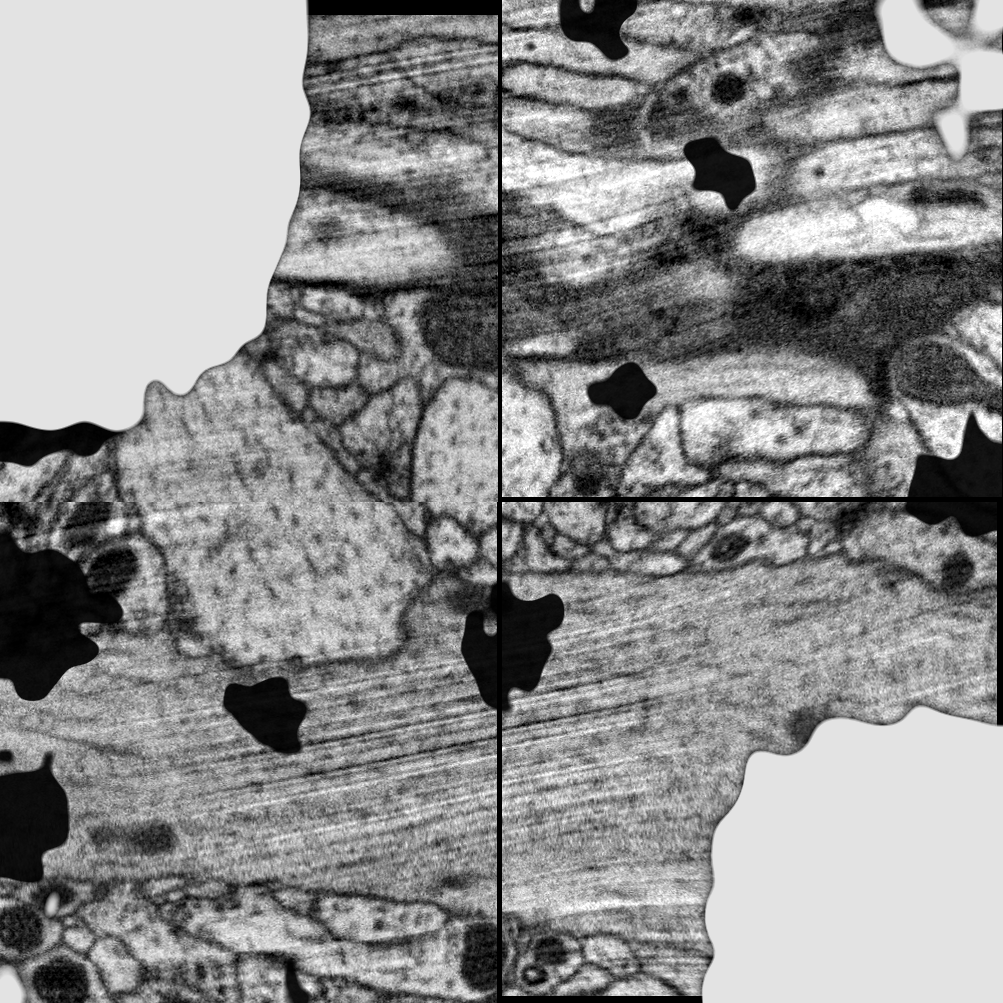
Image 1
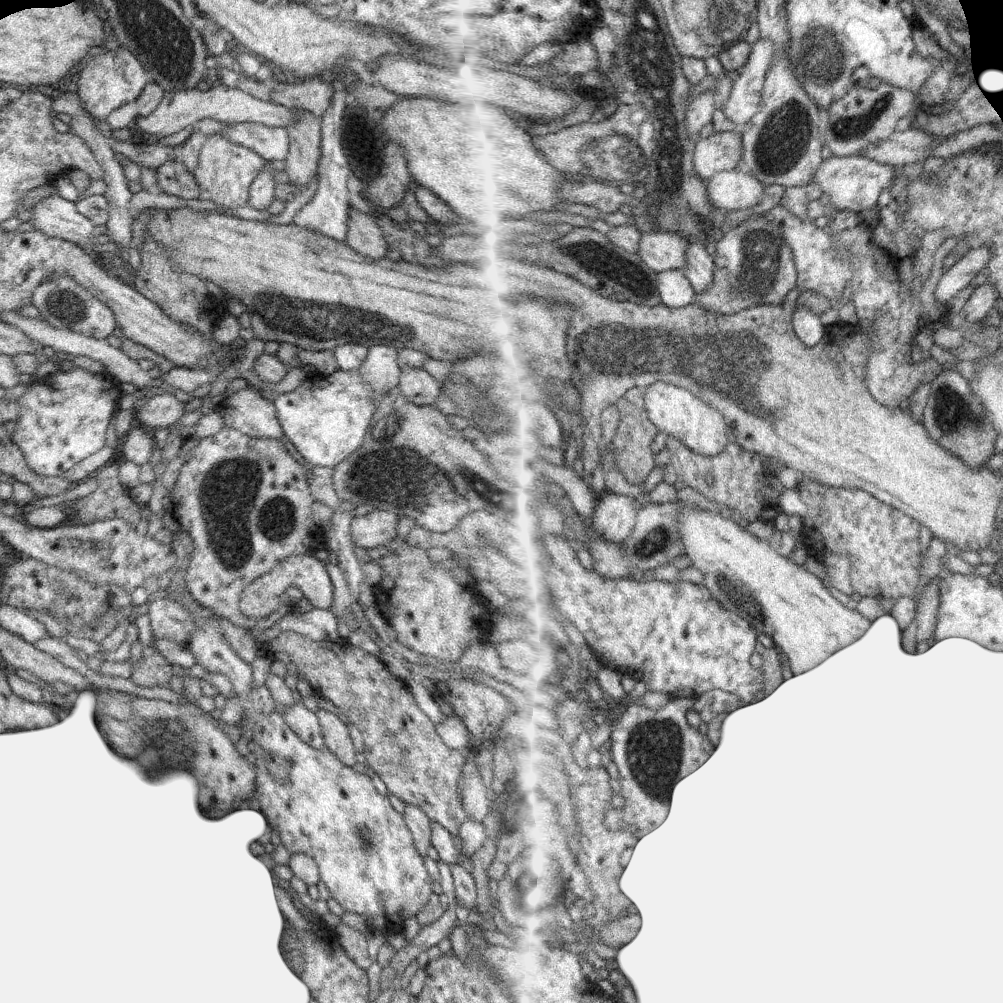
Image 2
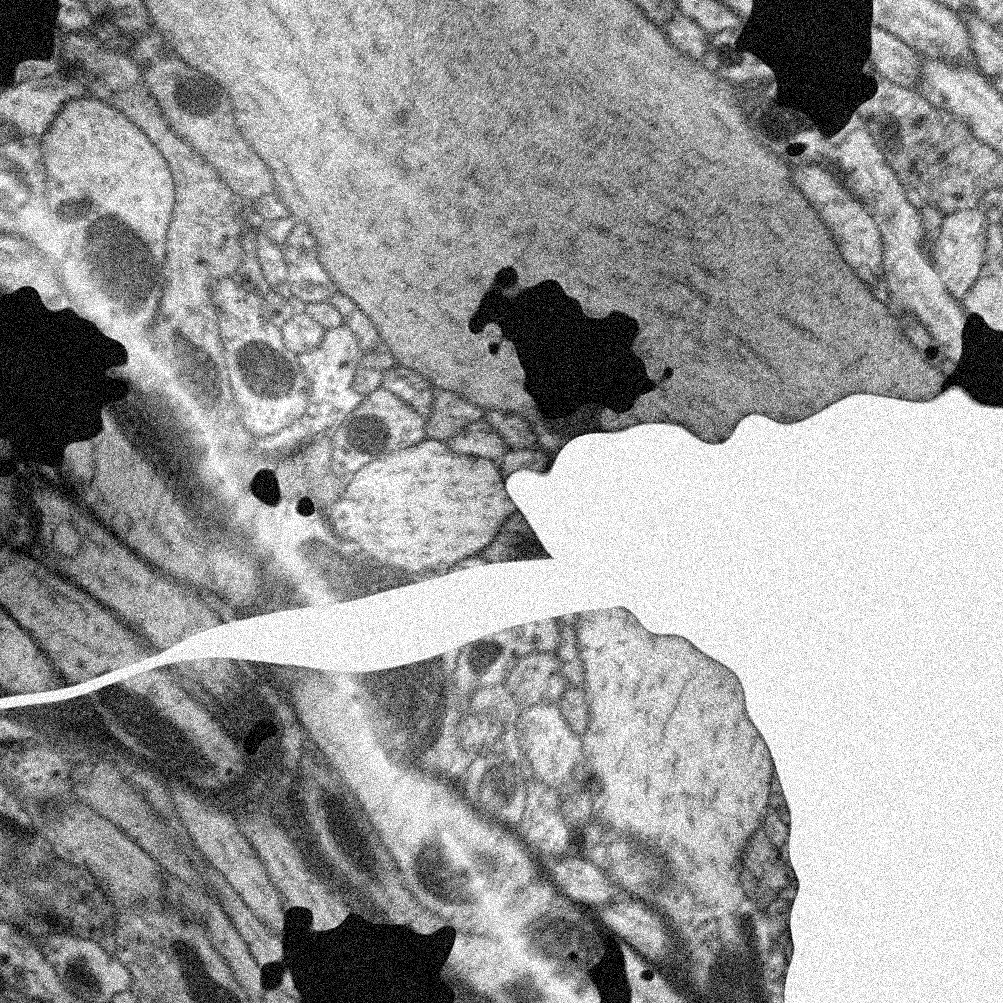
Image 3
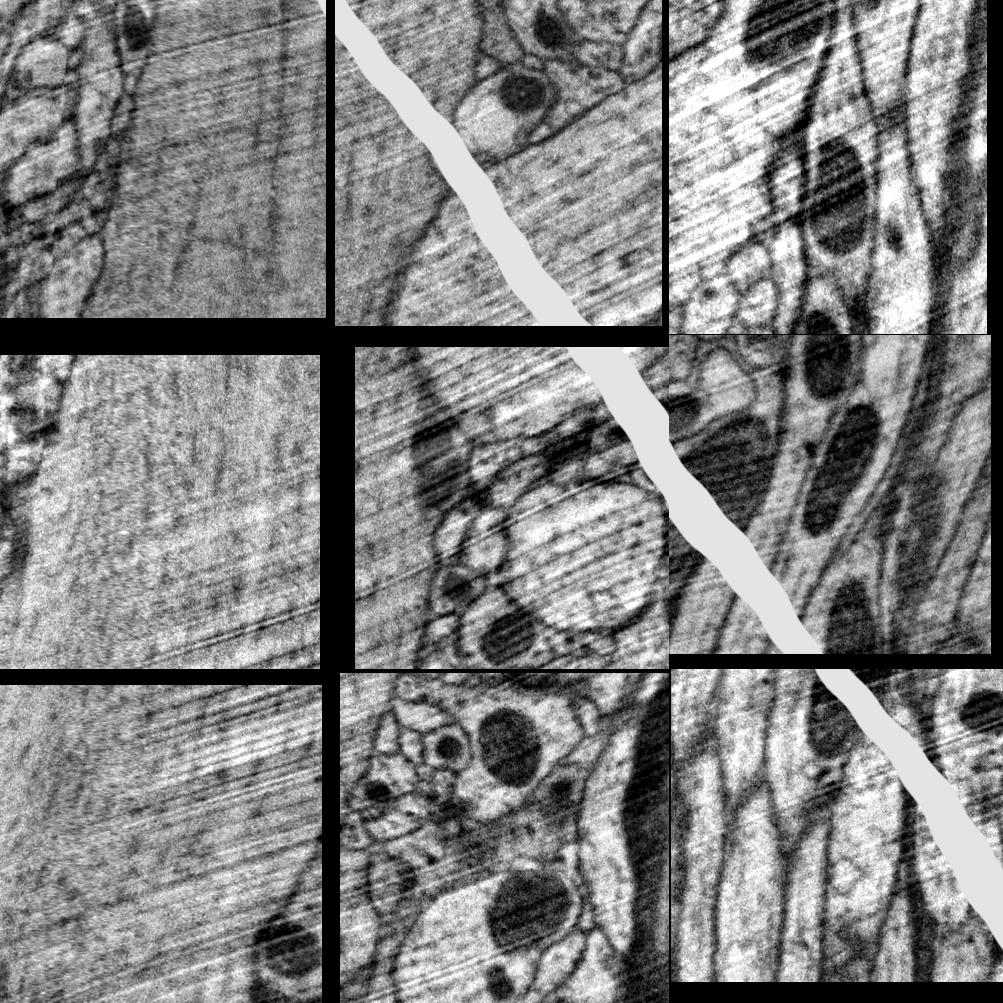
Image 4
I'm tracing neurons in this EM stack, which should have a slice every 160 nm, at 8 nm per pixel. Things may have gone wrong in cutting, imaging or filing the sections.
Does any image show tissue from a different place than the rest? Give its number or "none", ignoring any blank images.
2

